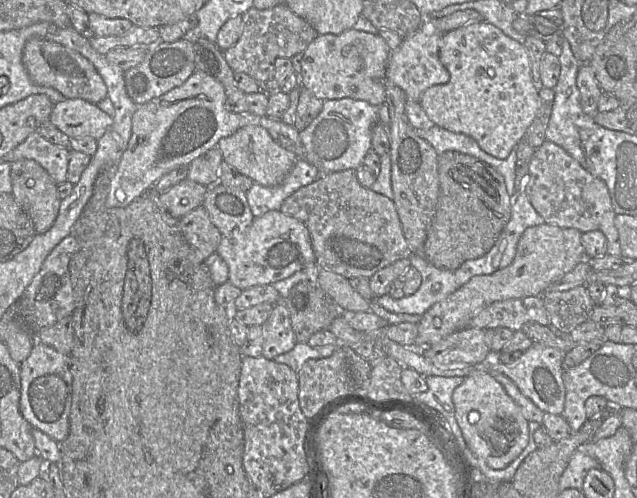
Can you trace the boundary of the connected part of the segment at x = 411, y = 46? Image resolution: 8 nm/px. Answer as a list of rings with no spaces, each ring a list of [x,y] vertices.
[[[426,21],[411,37],[403,39],[397,49],[391,50],[386,78],[405,92],[407,101],[419,103],[421,95],[428,88],[449,82],[450,74],[439,58],[440,41],[443,34],[438,32],[429,21]]]

